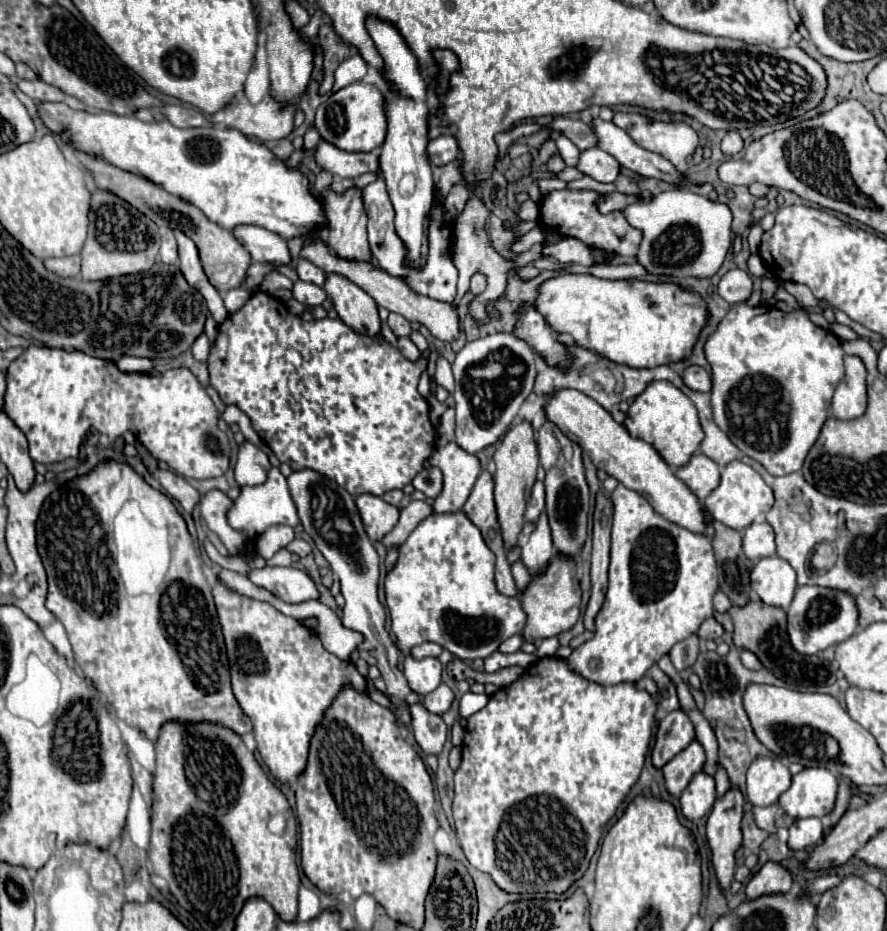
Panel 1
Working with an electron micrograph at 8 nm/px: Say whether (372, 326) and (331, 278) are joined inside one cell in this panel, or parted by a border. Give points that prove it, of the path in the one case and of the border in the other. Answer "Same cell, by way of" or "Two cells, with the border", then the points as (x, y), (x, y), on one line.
Same cell, by way of (355, 291)

